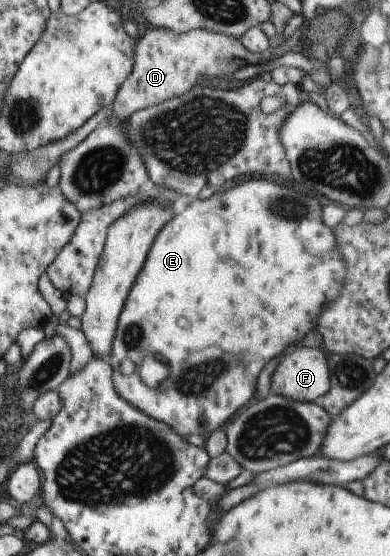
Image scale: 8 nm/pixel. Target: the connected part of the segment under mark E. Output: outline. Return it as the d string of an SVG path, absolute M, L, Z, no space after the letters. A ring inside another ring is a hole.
M259 177L258 179L245 179L237 184L231 185L224 191L214 192L210 197L200 200L195 199L189 203L182 212L173 214L173 216L159 229L150 244L145 260L141 265L141 270L137 273L129 292L127 293L123 308L117 319L115 334L111 341L110 354L107 356L111 367L111 380L113 388L125 402L128 402L139 412L146 414L152 419L165 424L166 427L173 429L181 436L188 436L193 433L207 435L210 431L219 426L239 408L245 404L255 392L256 378L259 374L259 368L265 366L271 358L280 356L286 348L301 346L301 340L309 331L315 330L319 313L322 311L323 304L332 303L339 295L344 283L346 264L342 259L342 254L336 243L336 236L332 228L327 227L321 221L321 207L325 202L320 198L313 198L305 192L297 192L292 183L285 181L269 180ZM159 354L163 360L169 362L171 368L171 380L167 378L159 388L147 388L141 384L137 376L136 366L145 358L145 356L155 356ZM235 368L239 368L241 376L245 376L247 382L239 382L239 390L229 390L223 392L225 384L235 378Z

